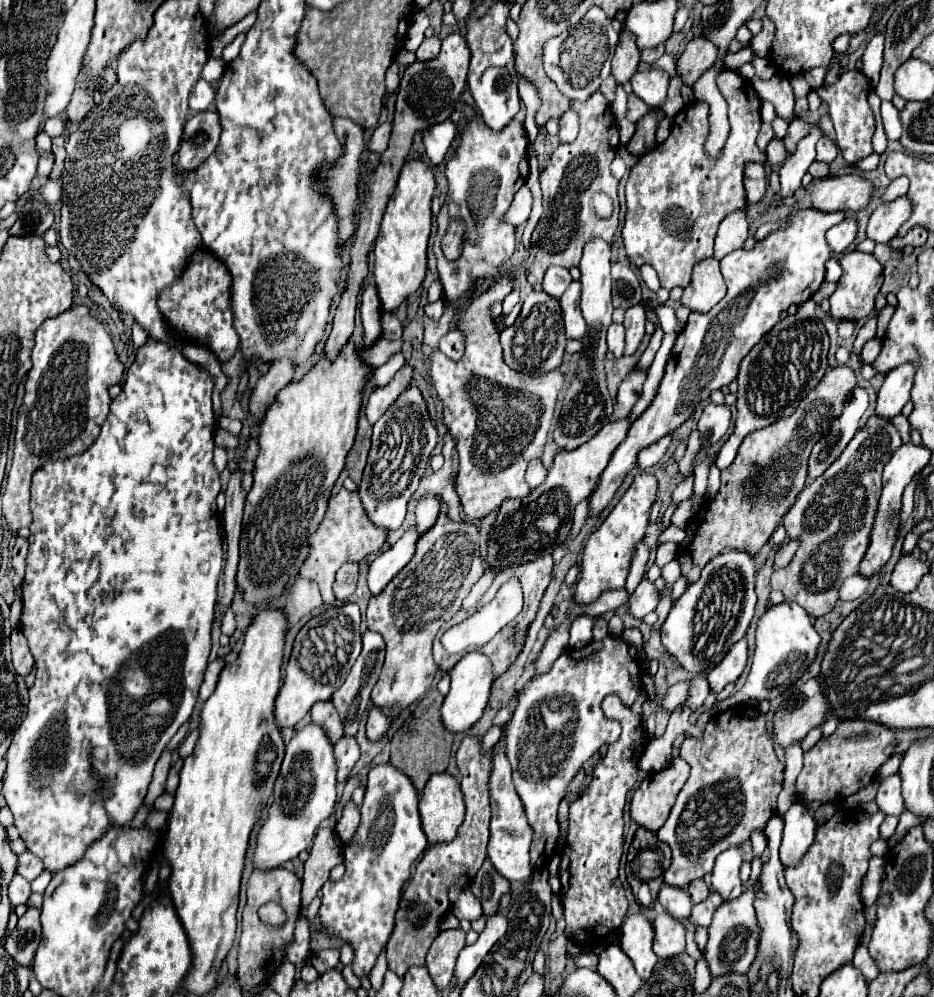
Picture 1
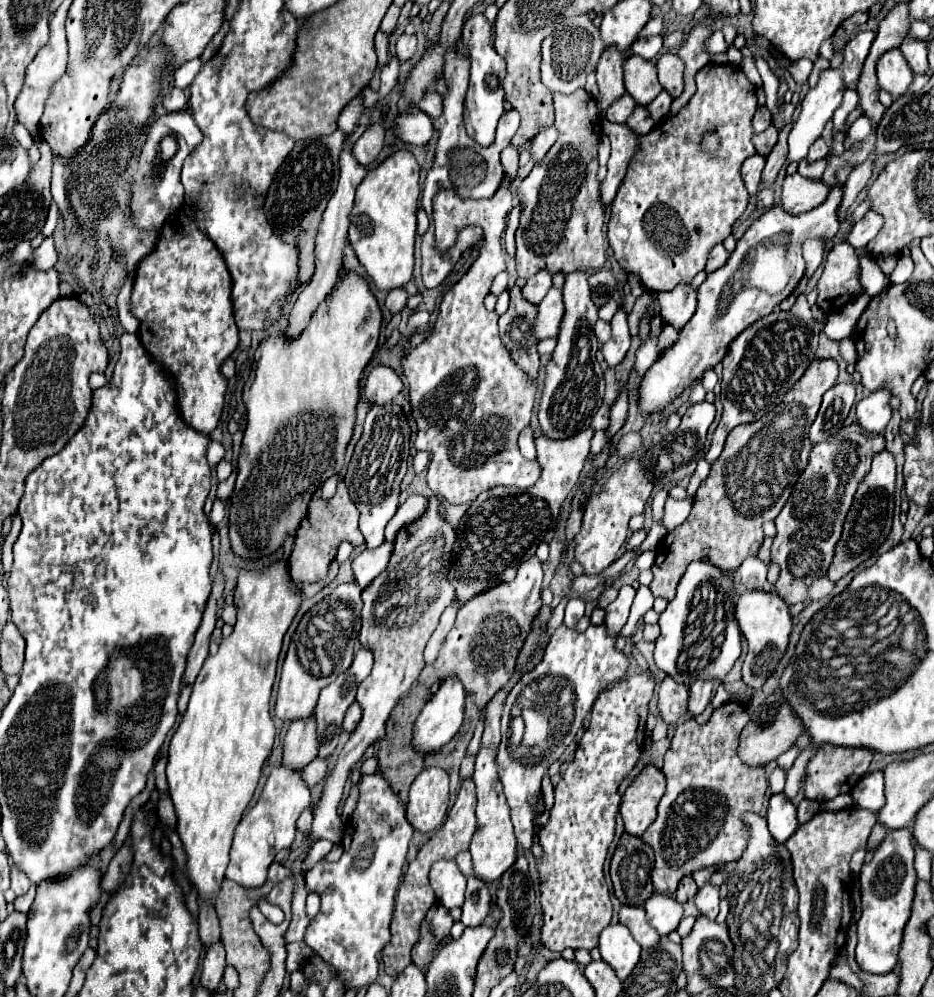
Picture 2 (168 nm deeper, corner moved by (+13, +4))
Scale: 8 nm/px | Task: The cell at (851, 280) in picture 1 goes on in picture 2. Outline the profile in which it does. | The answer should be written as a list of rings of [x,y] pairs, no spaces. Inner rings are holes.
[[[847,241],[837,243],[829,249],[825,257],[823,275],[817,283],[817,291],[817,305],[825,313],[841,309],[861,291],[859,259],[855,255],[855,249]]]

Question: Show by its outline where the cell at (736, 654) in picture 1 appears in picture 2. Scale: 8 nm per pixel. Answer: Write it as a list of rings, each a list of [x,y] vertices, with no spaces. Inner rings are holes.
[[[697,681],[691,685],[689,689],[689,703],[687,703],[687,711],[691,717],[697,717],[705,711],[705,707],[711,701],[711,691],[713,691],[715,683],[705,683],[705,681]]]

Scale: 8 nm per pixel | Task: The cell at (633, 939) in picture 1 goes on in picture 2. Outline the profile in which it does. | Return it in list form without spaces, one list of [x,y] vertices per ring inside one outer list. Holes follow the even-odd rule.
[[[621,923],[607,925],[599,935],[599,951],[607,965],[611,965],[621,981],[629,977],[639,961],[641,945],[633,939],[629,929]]]

